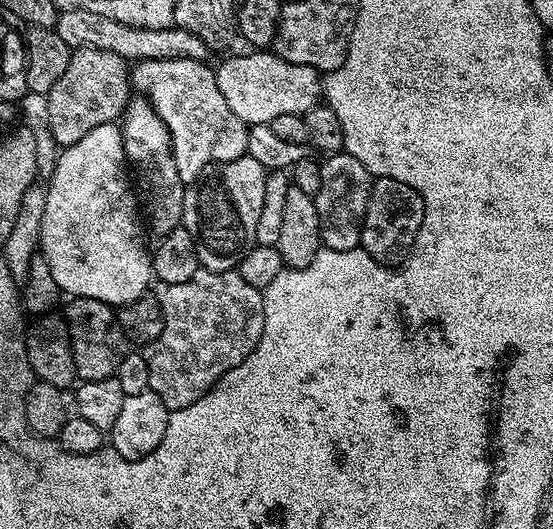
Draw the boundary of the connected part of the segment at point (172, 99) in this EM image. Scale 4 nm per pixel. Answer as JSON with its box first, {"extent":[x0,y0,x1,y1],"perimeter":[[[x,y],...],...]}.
{"extent":[131,59,249,185],"perimeter":[[[142,59],[132,68],[131,87],[152,103],[159,113],[163,125],[167,125],[171,137],[171,149],[175,157],[175,169],[179,177],[187,185],[191,185],[212,163],[235,161],[248,149],[249,127],[235,113],[227,101],[223,101],[223,93],[219,93],[217,72],[208,62],[200,59]]]}

